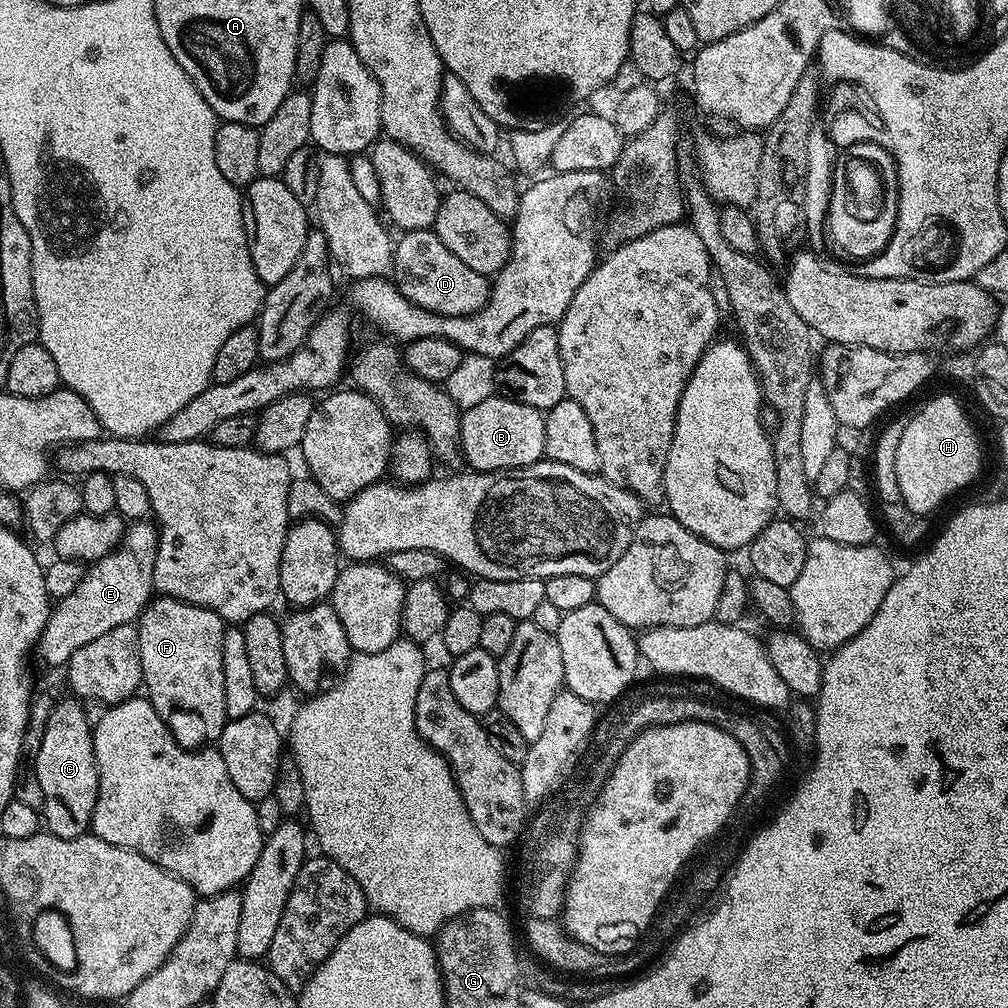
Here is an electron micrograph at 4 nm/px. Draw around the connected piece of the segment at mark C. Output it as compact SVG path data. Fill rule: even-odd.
M57 699L52 706L50 722L34 754L36 777L42 786L42 824L58 838L78 838L92 827L92 815L98 798L100 775L92 745L93 725L84 717L85 705L79 699Z

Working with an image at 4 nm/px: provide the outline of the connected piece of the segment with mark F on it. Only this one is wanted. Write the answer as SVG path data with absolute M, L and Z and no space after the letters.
M160 596L153 599L148 607L140 613L138 617L138 627L140 629L140 657L142 658L142 681L143 691L146 693L147 699L152 701L152 705L162 714L169 714L177 708L180 712L197 712L200 720L204 723L204 728L208 731L209 741L219 741L222 730L228 725L229 719L226 714L226 686L222 682L222 638L224 637L225 622L218 614L214 614L214 610L206 610L202 606L194 606L187 604L181 600L175 600L169 596Z

